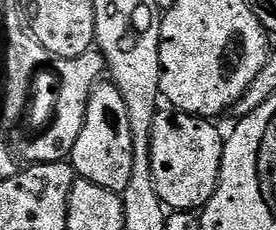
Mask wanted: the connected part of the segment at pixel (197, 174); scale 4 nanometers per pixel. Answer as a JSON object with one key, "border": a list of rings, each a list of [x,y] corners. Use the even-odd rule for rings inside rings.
{"border":[[[161,110],[153,122],[151,165],[157,194],[168,209],[195,212],[211,201],[219,185],[223,165],[224,133],[214,128],[210,119],[190,116],[187,112]]]}

